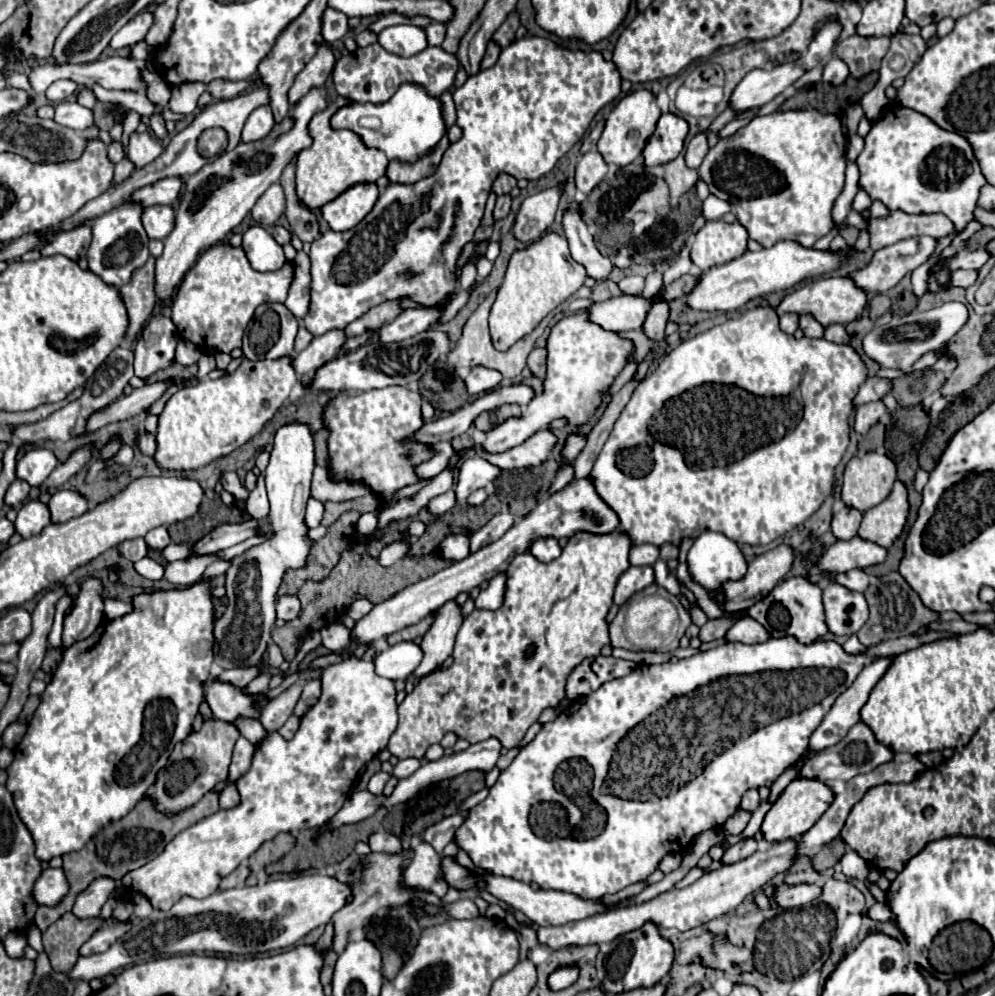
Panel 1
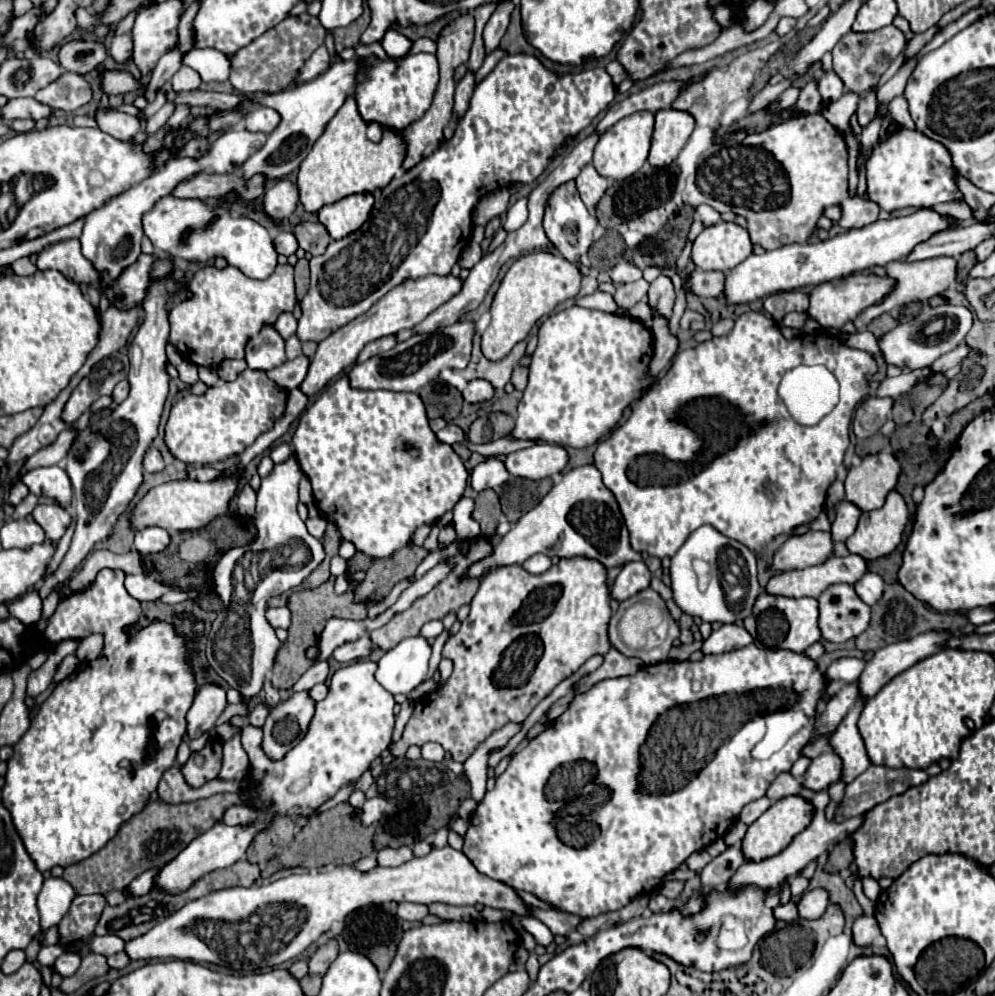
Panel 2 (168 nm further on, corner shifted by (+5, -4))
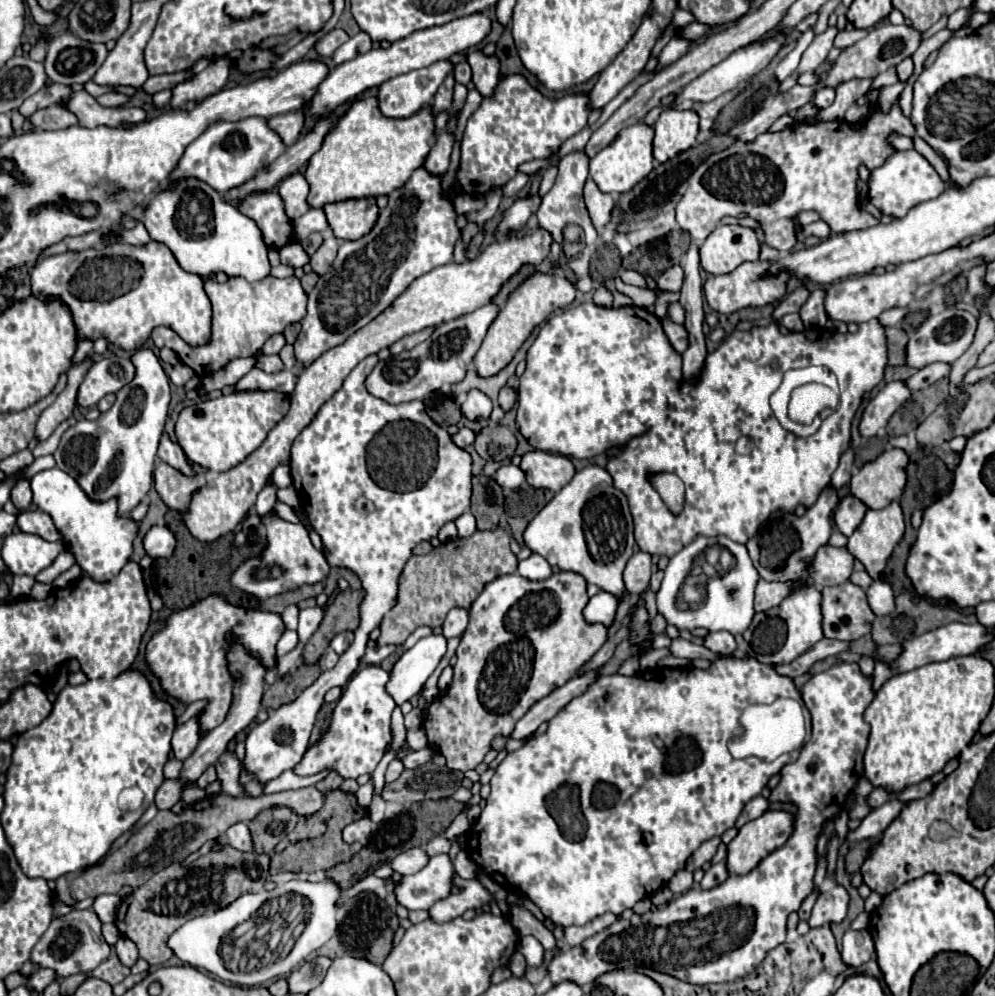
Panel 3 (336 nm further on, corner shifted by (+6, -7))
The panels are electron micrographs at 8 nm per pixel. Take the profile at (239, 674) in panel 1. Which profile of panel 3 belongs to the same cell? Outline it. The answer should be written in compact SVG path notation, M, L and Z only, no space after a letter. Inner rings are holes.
M200 712L194 714L188 722L180 724L174 732L174 738L172 738L172 750L174 750L174 756L180 758L180 760L186 760L192 756L192 752L196 750L198 742L202 738L202 730L200 730Z

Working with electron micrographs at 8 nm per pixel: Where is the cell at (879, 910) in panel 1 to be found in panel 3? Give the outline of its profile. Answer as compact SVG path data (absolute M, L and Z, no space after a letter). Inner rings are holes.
M848 930L842 938L842 960L848 966L860 966L874 954L874 940L868 930Z

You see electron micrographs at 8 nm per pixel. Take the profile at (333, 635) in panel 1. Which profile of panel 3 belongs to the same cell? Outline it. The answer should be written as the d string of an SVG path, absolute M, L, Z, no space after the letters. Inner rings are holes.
M368 646L364 656L360 658L362 664L380 664L388 654L392 654L396 648L394 646Z

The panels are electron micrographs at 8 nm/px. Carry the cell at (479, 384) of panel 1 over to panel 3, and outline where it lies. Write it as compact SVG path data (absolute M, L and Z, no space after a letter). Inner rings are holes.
M474 388L474 390L468 392L466 402L462 404L462 412L470 420L484 420L492 412L492 400L484 392Z

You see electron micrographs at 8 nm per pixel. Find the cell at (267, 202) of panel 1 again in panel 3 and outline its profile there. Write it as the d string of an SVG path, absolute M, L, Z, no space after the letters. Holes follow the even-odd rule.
M292 174L278 184L278 194L284 202L284 212L290 220L300 218L308 212L306 196L308 196L308 182L302 174Z

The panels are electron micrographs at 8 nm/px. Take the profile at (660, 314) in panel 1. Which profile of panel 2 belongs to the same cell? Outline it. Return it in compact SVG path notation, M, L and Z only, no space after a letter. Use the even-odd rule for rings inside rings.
M659 275L649 287L649 305L655 309L655 315L663 315L669 319L673 301L675 301L675 291L673 291L671 279L665 275Z

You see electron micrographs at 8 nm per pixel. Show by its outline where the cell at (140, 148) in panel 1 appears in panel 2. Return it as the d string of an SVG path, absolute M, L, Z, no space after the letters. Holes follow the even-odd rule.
M111 107L97 109L93 119L101 131L113 135L115 139L131 139L137 131L141 131L141 123L137 117L127 115L123 111L115 111Z

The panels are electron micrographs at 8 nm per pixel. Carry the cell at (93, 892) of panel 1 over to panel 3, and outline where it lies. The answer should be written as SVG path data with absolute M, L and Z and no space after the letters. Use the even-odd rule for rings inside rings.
M72 910L70 914L52 920L32 950L32 962L40 968L52 968L64 978L78 972L92 972L110 954L110 946L104 942L100 928L102 922L92 910Z

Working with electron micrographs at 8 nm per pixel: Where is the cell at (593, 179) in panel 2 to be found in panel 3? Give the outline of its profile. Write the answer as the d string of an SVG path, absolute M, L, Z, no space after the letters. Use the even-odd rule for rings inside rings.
M592 178L586 180L584 184L584 202L586 202L586 208L590 212L590 218L592 218L592 224L596 230L600 230L604 224L610 222L610 212L614 208L614 198L606 192L602 192Z

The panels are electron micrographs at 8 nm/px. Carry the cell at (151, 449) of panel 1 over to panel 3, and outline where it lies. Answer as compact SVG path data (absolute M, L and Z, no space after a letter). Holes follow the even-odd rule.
M162 460L154 468L154 486L160 498L174 510L184 510L190 504L192 492L202 488L202 484L206 484L204 474L188 478Z

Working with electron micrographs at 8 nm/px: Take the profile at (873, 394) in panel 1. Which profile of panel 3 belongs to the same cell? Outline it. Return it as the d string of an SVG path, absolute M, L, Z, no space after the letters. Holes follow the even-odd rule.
M930 364L930 366L918 370L916 374L912 374L908 380L904 380L904 384L910 390L922 390L922 388L928 388L930 384L934 384L936 380L948 376L948 372L950 372L950 366L946 366L946 364Z

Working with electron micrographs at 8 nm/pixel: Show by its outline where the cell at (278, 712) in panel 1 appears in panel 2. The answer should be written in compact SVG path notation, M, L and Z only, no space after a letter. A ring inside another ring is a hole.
M323 659L323 661L315 663L315 665L293 685L293 689L289 689L289 693L303 691L303 689L311 689L311 687L317 685L317 683L323 683L323 681L327 679L327 675L329 675L329 661Z

